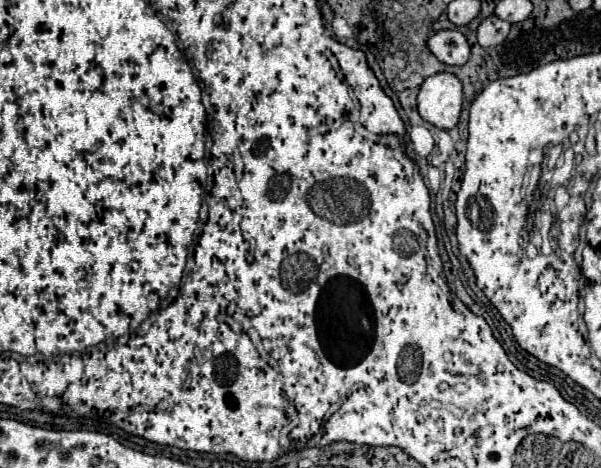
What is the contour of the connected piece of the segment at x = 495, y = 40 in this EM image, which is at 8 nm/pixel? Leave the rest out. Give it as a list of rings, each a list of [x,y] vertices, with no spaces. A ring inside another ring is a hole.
[[[489,16],[485,18],[479,28],[477,28],[477,42],[483,46],[483,48],[489,48],[489,46],[497,46],[501,44],[507,34],[509,34],[509,22],[505,20],[499,20],[497,16]]]

